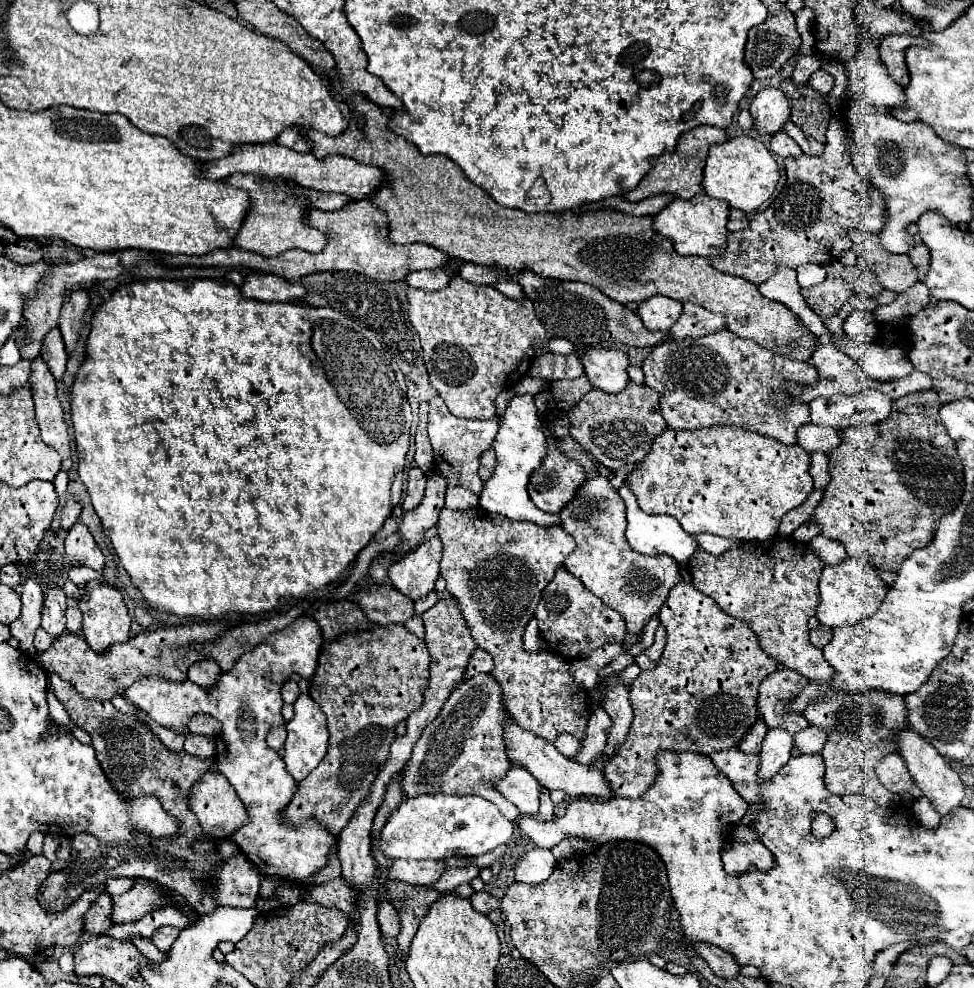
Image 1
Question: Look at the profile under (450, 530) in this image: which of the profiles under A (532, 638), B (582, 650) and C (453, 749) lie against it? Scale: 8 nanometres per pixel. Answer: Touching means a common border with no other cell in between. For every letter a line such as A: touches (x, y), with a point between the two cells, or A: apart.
A: touches (522, 639)
B: touches (544, 588)
C: touches (501, 692)

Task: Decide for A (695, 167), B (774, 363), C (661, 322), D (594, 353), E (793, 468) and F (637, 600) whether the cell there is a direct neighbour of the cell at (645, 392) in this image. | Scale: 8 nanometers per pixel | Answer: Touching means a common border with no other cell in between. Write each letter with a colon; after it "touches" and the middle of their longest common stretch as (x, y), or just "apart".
A: apart
B: touches (659, 402)
C: apart
D: touches (611, 393)
E: touches (651, 444)
F: touches (585, 447)

